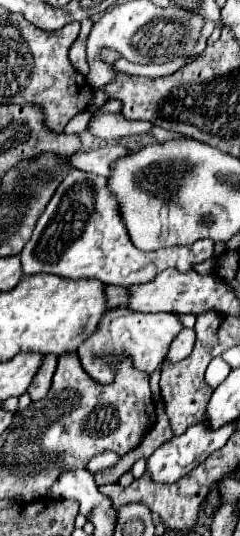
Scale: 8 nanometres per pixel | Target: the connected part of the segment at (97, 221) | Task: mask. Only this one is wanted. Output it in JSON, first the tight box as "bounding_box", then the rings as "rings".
{"bounding_box":[21,169,213,285],"rings":[[[71,169],[39,217],[29,243],[21,251],[23,273],[53,273],[67,279],[95,277],[103,283],[135,285],[155,279],[157,271],[169,267],[189,271],[213,255],[211,239],[201,239],[191,247],[165,247],[151,253],[139,251],[131,243],[127,229],[123,229],[123,217],[117,207],[119,203],[115,203],[115,195],[111,195],[111,189],[107,187],[107,177]]]}

